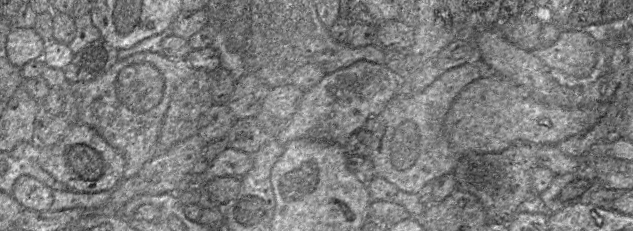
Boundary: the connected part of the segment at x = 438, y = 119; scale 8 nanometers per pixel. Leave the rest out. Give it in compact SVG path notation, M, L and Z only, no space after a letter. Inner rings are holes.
M482 60L466 63L444 72L434 82L422 91L410 95L395 95L377 116L380 127L373 133L373 150L370 160L373 164L375 176L385 179L396 186L398 191L416 194L427 183L445 174L451 174L459 160L459 155L451 148L443 133L445 116L457 95L471 82L488 76L491 69Z

